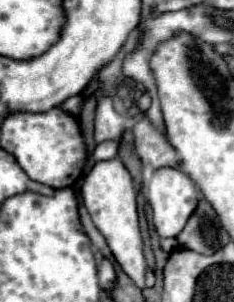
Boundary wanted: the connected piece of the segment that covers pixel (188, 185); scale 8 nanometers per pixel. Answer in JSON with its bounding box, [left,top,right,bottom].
[145,167,199,237]

